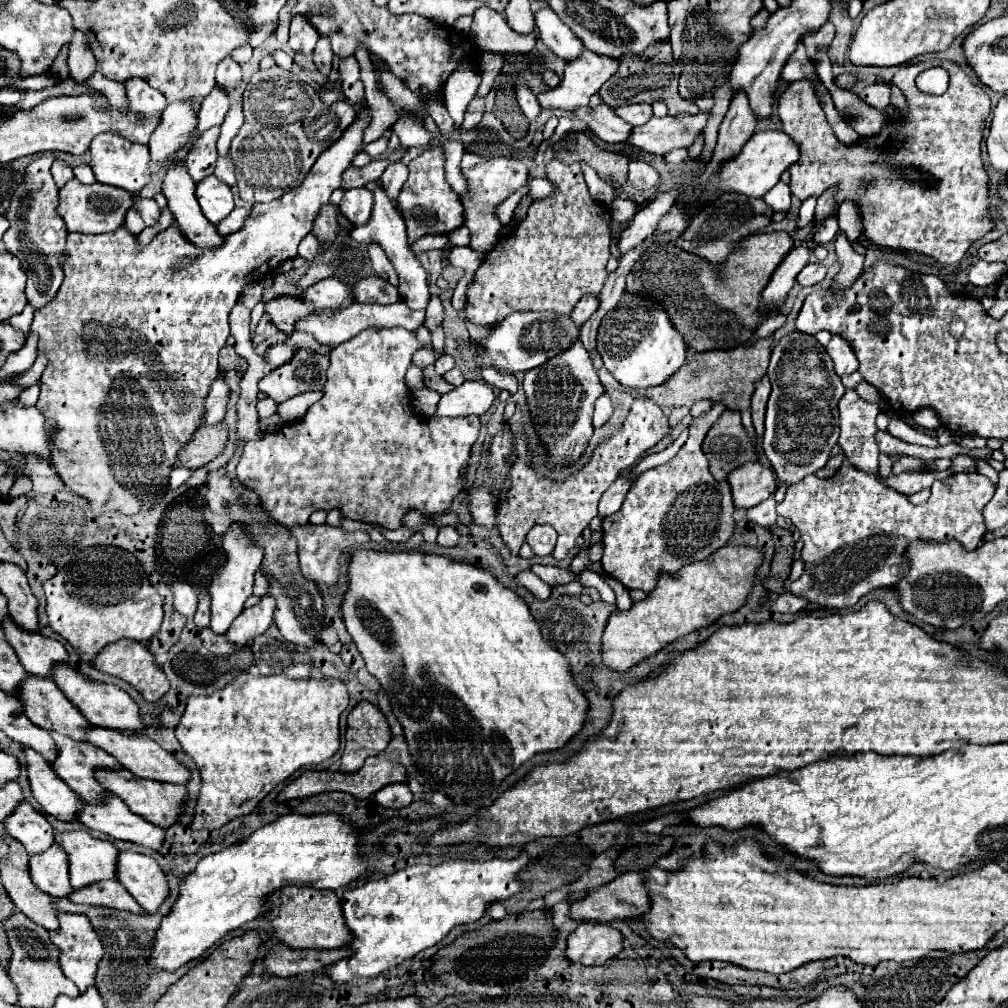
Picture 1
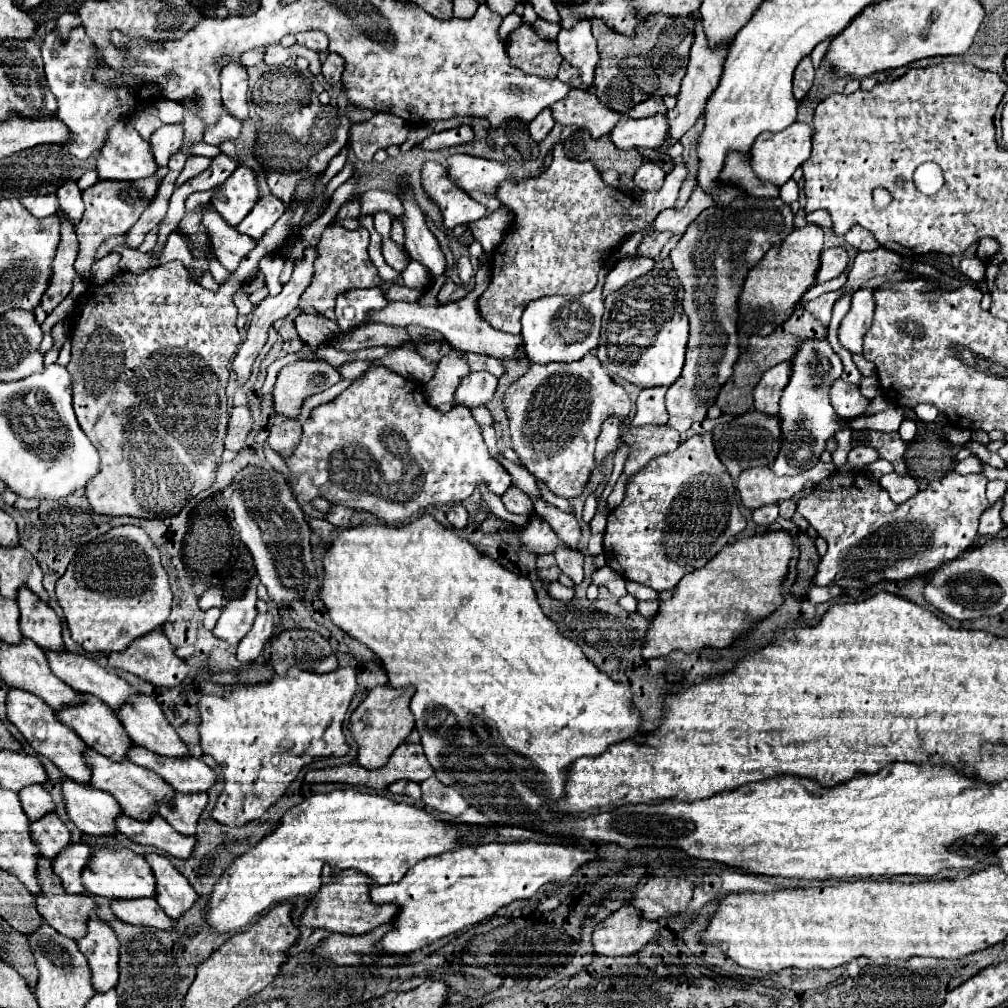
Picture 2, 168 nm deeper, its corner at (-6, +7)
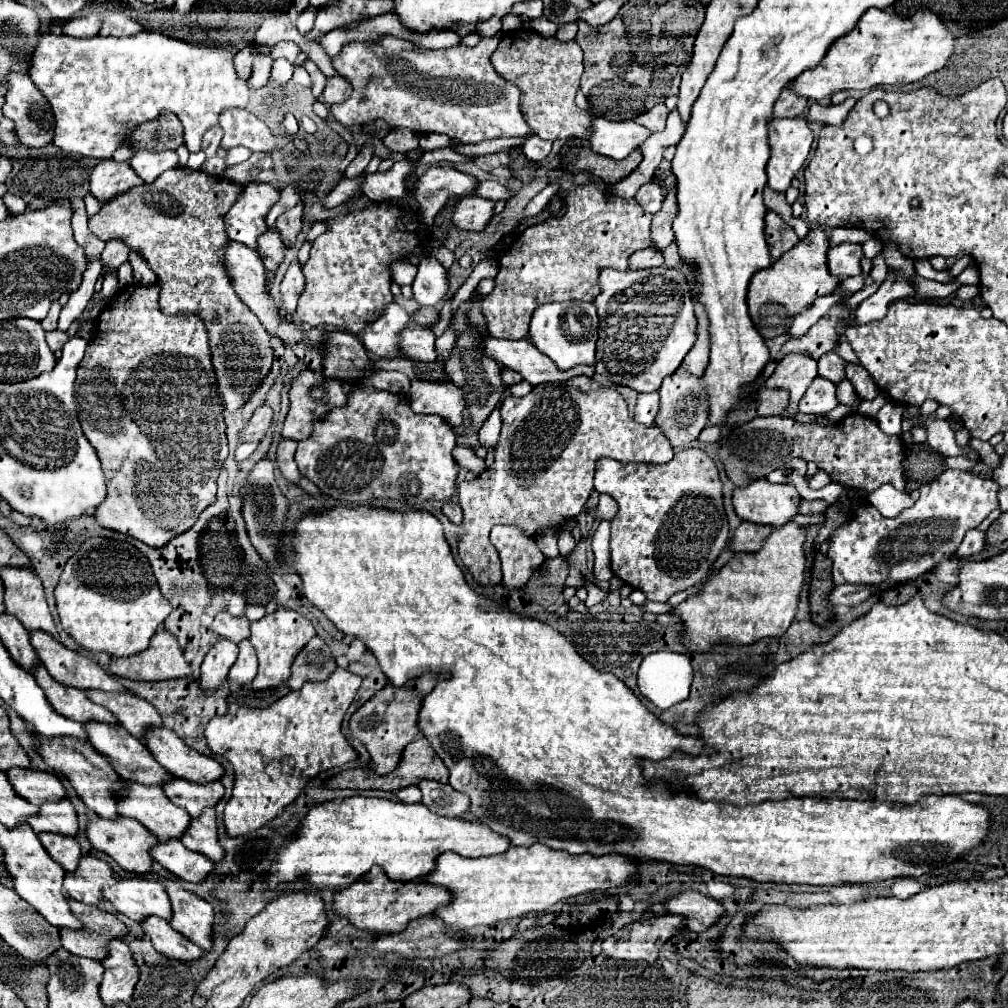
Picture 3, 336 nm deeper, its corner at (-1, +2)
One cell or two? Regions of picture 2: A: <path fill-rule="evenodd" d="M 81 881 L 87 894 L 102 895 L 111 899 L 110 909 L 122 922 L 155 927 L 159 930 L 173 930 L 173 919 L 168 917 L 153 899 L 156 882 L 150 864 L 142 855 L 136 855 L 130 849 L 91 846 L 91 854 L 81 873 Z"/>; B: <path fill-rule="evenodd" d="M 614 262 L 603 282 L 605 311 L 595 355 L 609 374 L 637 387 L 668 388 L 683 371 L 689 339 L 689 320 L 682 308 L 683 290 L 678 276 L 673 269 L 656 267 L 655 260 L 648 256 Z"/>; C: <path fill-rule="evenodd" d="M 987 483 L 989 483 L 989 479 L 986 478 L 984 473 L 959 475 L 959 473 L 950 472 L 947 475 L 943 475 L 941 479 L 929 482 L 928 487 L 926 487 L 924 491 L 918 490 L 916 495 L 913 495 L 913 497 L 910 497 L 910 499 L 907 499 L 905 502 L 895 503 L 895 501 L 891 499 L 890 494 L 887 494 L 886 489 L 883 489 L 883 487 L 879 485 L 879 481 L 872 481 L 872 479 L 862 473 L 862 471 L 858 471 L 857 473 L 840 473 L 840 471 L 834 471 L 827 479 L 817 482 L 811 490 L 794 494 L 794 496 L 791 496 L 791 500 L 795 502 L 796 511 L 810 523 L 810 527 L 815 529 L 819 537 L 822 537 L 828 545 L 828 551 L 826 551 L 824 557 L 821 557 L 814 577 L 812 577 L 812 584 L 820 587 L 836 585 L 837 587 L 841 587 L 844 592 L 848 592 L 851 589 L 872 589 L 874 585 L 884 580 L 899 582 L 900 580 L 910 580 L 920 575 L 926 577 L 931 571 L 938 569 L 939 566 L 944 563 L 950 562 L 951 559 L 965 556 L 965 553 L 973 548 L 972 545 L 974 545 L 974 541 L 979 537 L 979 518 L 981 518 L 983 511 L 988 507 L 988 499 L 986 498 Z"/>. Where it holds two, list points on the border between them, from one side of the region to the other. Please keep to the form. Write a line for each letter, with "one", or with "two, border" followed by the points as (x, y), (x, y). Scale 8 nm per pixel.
A: two, border (152, 898), (113, 898), (111, 900)
B: two, border (655, 266), (642, 276), (630, 280), (618, 290), (611, 292), (604, 299)
C: one

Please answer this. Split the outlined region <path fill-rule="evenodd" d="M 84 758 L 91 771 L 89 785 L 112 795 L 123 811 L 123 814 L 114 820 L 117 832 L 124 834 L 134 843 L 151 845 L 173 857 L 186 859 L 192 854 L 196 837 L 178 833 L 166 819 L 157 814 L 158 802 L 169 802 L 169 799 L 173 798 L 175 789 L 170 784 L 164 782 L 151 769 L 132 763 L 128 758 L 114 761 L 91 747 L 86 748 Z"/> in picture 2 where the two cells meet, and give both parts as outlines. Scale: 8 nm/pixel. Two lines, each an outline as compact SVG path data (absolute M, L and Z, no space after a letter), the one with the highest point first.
M91 747L86 748L84 758L91 771L89 785L112 795L118 801L123 814L129 815L133 819L145 822L147 819L153 818L153 815L157 814L158 802L169 802L169 799L173 798L175 789L170 784L164 782L151 769L132 763L128 758L114 761Z
M120 814L114 820L114 824L117 832L124 834L134 843L151 845L173 857L188 858L196 843L195 836L178 833L158 814L154 814L153 818L145 822Z

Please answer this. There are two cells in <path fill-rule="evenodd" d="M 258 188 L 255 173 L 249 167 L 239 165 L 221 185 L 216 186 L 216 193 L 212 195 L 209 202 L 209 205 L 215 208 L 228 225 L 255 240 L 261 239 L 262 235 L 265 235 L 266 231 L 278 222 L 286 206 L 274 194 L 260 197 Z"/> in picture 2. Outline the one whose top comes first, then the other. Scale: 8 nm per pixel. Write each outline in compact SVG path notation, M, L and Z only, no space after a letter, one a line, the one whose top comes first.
M239 165L221 185L216 186L209 205L228 225L237 228L258 202L261 196L258 188L255 173L249 167Z
M274 194L259 197L246 218L238 223L237 230L251 239L261 239L284 214L285 206Z

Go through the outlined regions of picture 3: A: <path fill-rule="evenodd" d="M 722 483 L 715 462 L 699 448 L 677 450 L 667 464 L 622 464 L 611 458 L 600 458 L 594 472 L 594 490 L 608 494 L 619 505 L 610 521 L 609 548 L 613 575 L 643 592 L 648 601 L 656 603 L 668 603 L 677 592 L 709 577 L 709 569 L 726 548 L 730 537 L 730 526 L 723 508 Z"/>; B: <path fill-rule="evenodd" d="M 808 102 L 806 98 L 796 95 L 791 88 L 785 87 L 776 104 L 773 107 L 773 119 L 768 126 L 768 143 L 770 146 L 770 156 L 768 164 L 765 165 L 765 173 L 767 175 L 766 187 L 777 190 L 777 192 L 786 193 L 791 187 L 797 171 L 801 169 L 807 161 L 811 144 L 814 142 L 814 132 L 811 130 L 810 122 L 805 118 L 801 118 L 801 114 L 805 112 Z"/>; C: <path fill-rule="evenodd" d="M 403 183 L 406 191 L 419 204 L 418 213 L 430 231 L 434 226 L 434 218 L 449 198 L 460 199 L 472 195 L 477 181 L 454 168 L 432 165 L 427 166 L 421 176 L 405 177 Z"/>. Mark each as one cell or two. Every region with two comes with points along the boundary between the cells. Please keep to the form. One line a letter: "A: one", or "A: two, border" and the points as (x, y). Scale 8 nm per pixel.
A: one
B: two, border (800, 116), (775, 117), (773, 119)
C: one

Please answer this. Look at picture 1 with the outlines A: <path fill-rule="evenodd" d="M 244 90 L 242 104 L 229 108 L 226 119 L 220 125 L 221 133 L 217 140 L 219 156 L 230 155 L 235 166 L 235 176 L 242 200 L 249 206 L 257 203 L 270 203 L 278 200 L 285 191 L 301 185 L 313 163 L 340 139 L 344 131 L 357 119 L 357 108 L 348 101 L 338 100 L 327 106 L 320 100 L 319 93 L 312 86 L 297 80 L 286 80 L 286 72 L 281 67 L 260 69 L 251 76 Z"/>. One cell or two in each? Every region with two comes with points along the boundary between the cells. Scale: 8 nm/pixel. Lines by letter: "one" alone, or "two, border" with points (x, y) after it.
A: two, border (242, 104), (243, 122), (231, 140), (228, 149), (229, 154)

